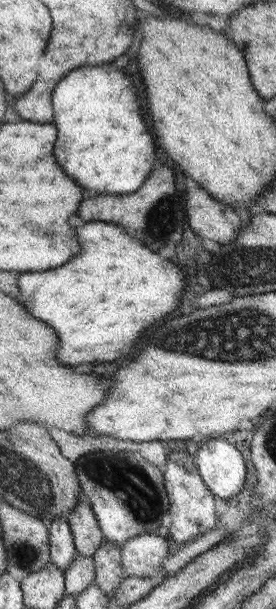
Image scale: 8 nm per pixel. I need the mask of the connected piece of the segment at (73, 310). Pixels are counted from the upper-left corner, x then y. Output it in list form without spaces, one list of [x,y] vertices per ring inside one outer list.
[[[88,222],[84,226],[76,226],[74,230],[78,236],[80,252],[70,262],[54,270],[28,272],[18,276],[18,290],[22,296],[20,304],[34,318],[44,320],[58,334],[60,342],[56,358],[62,364],[78,366],[86,362],[112,362],[126,356],[150,324],[176,308],[180,290],[184,288],[182,270],[142,246],[142,242],[136,242],[136,238],[132,238],[132,234],[128,234],[118,224]]]

